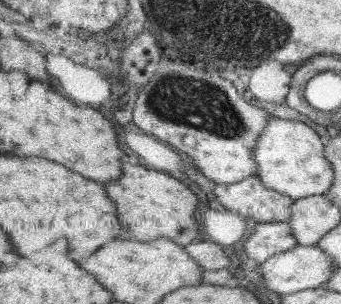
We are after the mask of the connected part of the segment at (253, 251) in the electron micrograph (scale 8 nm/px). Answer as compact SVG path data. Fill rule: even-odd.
M255 222L252 235L243 239L236 249L246 251L248 259L262 265L268 258L297 246L296 239L292 237L292 226L288 222Z

